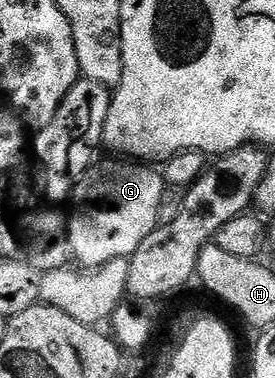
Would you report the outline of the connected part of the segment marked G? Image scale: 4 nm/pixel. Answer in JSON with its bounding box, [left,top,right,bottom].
[65,159,167,270]

